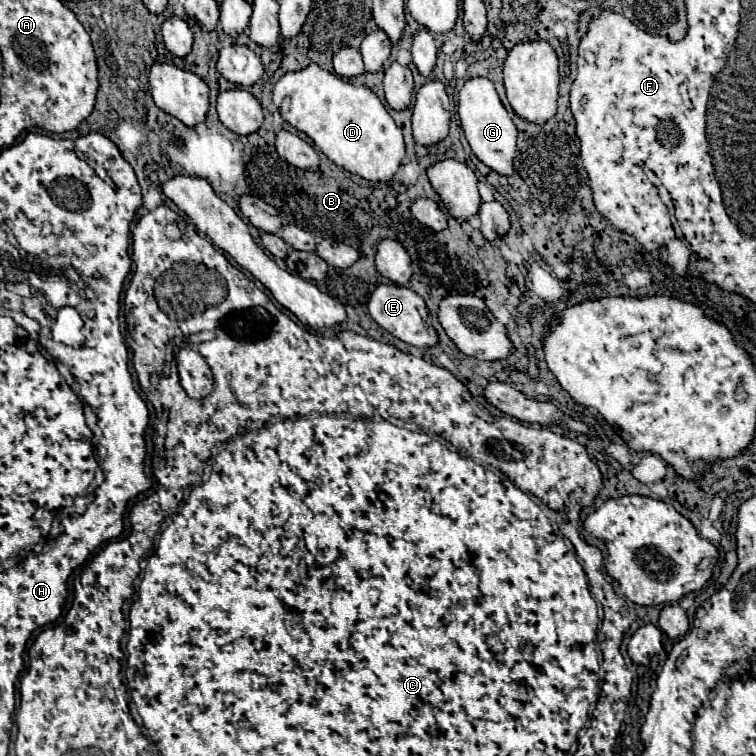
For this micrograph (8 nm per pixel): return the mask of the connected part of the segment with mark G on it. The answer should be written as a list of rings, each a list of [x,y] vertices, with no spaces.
[[[485,77],[469,79],[463,89],[459,91],[459,117],[465,137],[471,145],[471,151],[483,161],[489,169],[499,175],[511,177],[513,175],[513,159],[517,151],[517,127],[513,125],[507,109],[503,107],[493,83]]]

